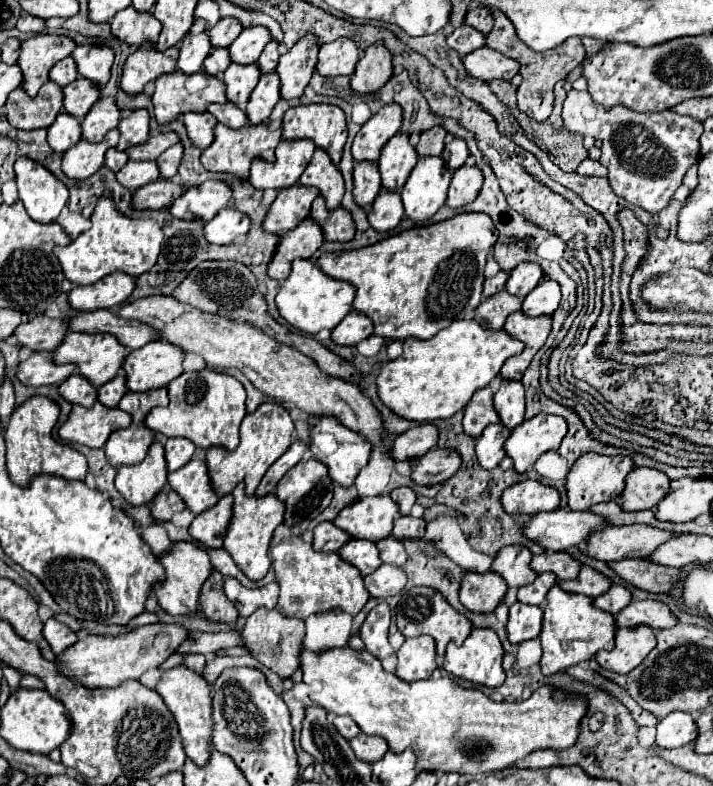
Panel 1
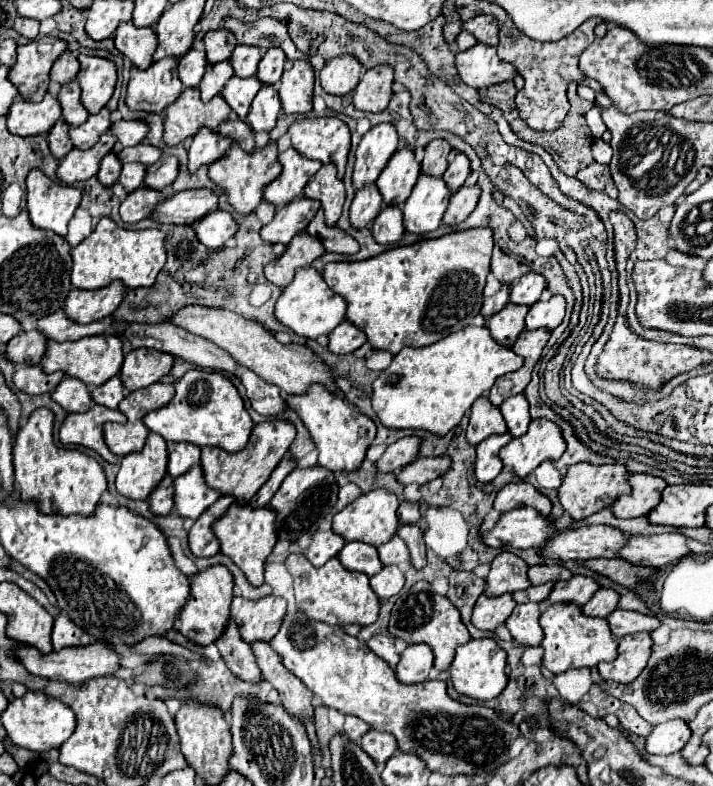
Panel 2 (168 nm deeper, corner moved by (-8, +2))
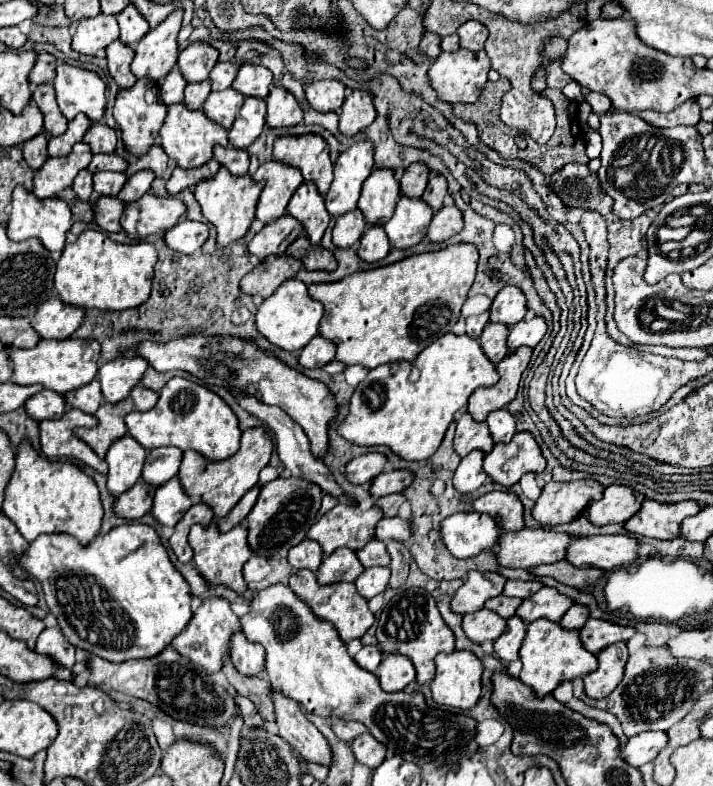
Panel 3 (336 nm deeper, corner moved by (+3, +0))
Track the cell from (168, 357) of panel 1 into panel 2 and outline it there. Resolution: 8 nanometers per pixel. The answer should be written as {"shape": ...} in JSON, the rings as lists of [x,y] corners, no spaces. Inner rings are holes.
{"shape":[[[131,349],[125,355],[121,367],[121,381],[125,391],[137,391],[161,381],[173,369],[175,357],[169,353],[159,353],[157,349]]]}

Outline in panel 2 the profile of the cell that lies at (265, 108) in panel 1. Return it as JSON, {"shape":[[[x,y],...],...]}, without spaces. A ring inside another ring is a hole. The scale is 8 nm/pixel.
{"shape":[[[263,85],[251,103],[251,109],[247,113],[247,121],[253,131],[271,131],[277,123],[279,111],[281,111],[281,105],[279,105],[277,87]]]}

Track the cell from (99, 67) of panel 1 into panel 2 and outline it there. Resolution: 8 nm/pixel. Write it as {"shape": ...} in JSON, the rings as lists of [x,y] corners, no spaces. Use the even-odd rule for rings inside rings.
{"shape":[[[79,53],[81,71],[77,81],[81,85],[81,101],[89,113],[99,113],[113,95],[117,83],[117,65],[111,59]]]}

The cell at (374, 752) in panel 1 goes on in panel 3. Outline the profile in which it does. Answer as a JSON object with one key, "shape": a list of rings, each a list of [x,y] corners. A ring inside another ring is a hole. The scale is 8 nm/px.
{"shape":[[[370,733],[356,737],[352,741],[352,751],[356,761],[362,765],[368,765],[370,769],[376,769],[386,757],[386,747],[380,741],[376,741]]]}

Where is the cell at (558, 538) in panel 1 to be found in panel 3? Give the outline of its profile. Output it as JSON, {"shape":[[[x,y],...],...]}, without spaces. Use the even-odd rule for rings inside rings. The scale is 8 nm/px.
{"shape":[[[454,513],[440,523],[444,547],[458,559],[468,559],[480,551],[492,551],[498,545],[500,529],[490,515]]]}

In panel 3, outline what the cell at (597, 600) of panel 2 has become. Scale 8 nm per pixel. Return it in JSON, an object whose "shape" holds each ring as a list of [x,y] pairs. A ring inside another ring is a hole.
{"shape":[[[572,605],[560,619],[562,629],[582,629],[582,625],[588,619],[588,609],[584,605]]]}

